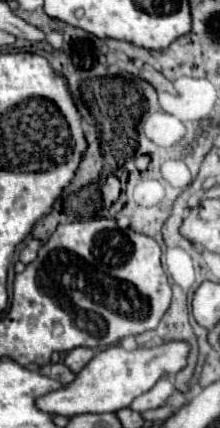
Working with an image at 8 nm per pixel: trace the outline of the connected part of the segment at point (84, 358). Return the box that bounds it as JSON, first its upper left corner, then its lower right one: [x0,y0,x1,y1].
[64,348,94,372]

